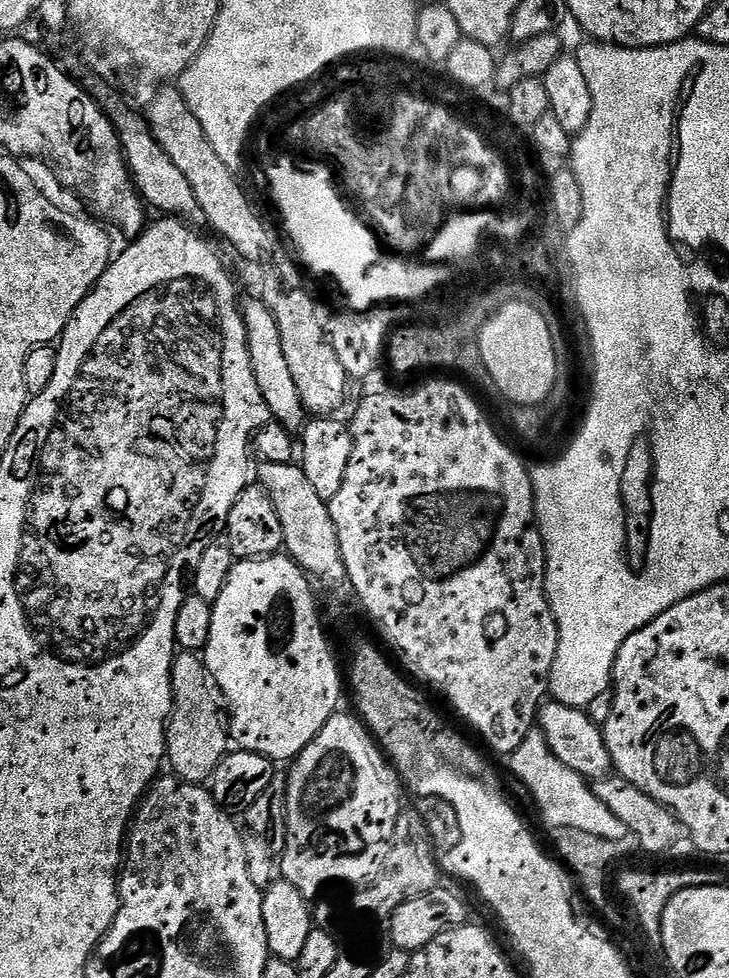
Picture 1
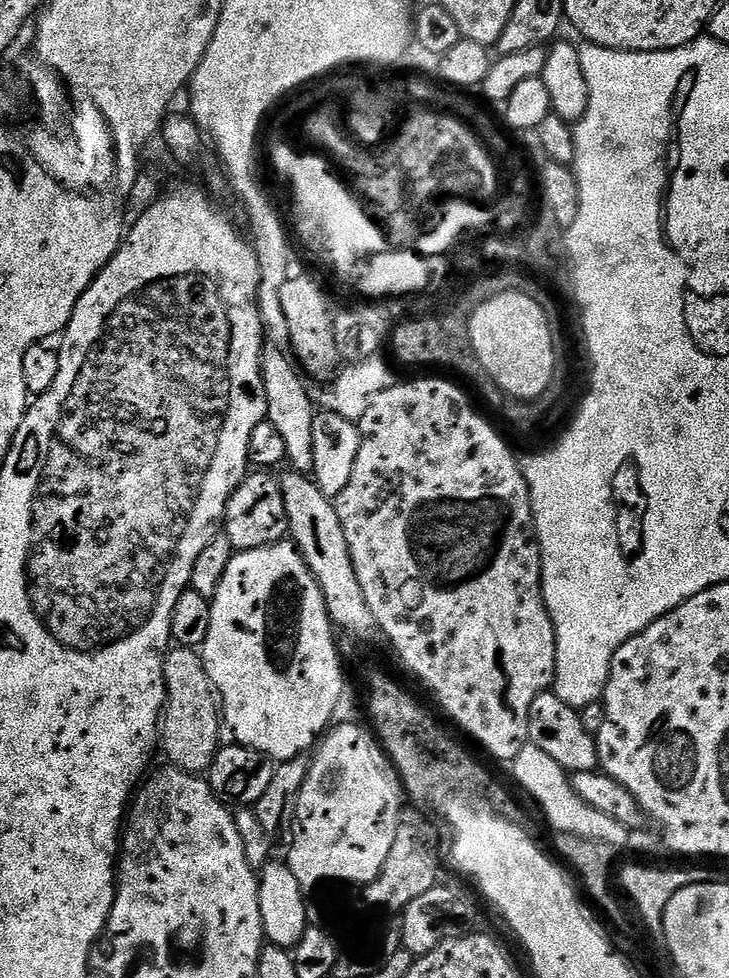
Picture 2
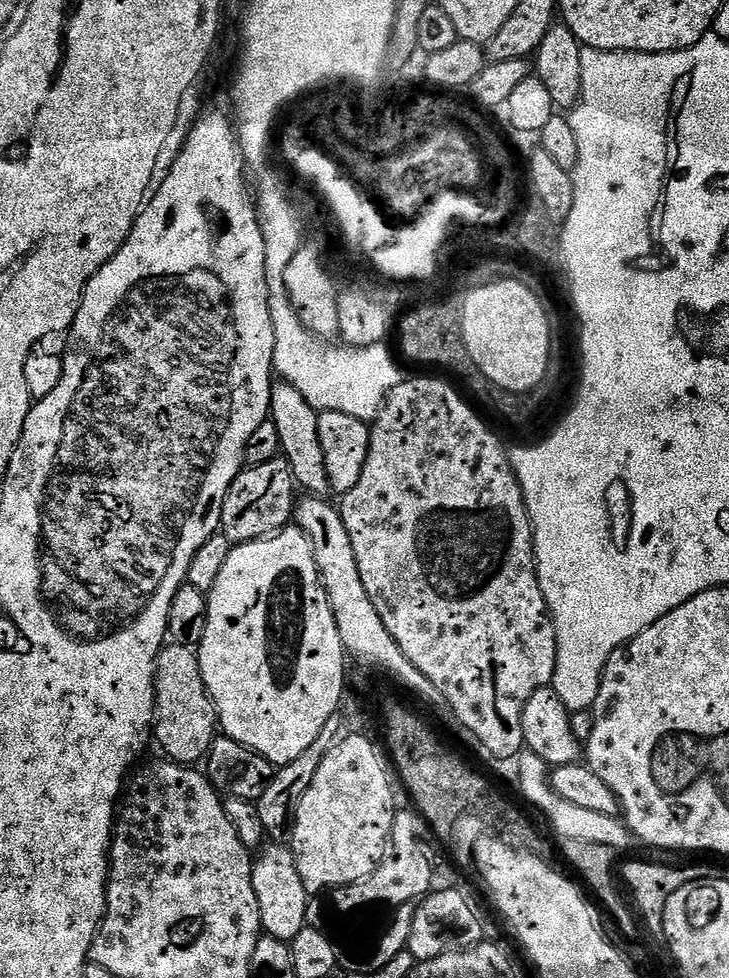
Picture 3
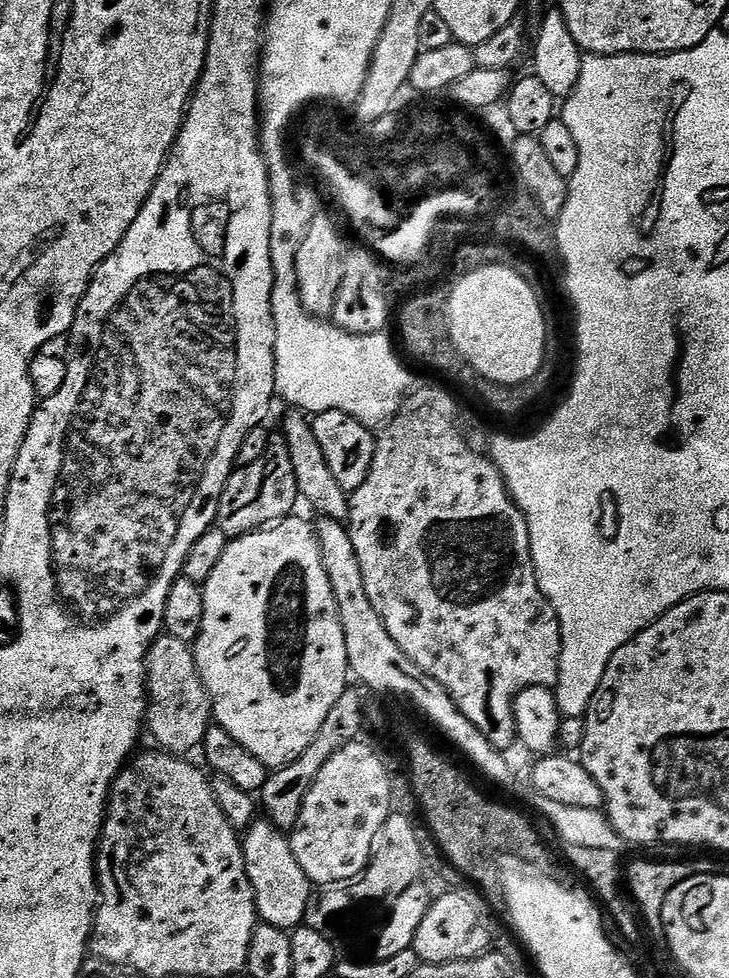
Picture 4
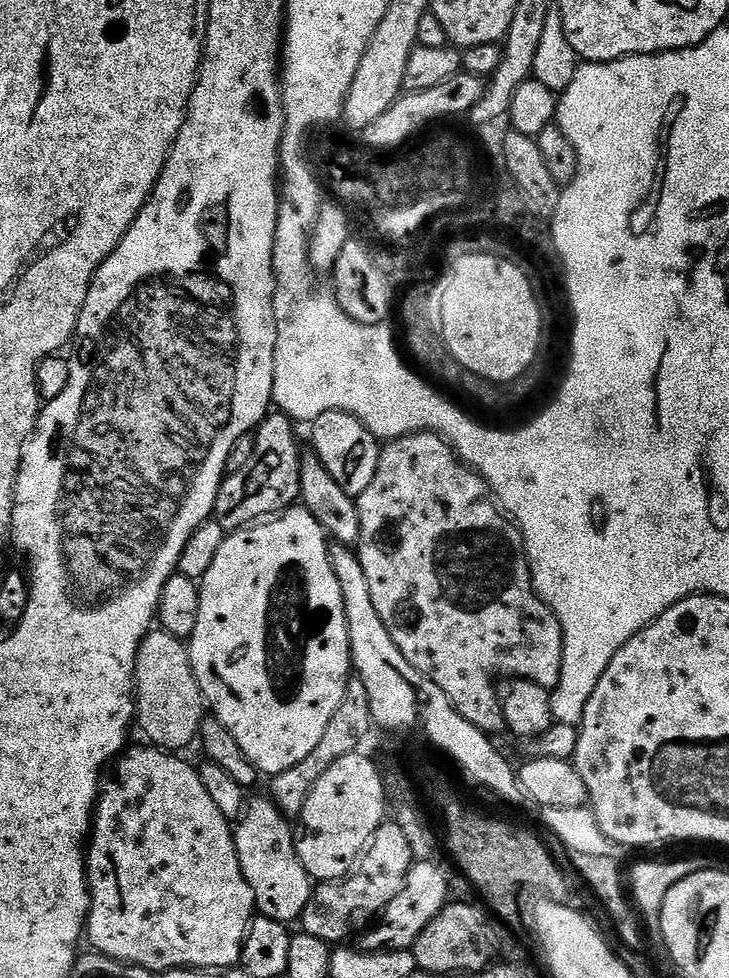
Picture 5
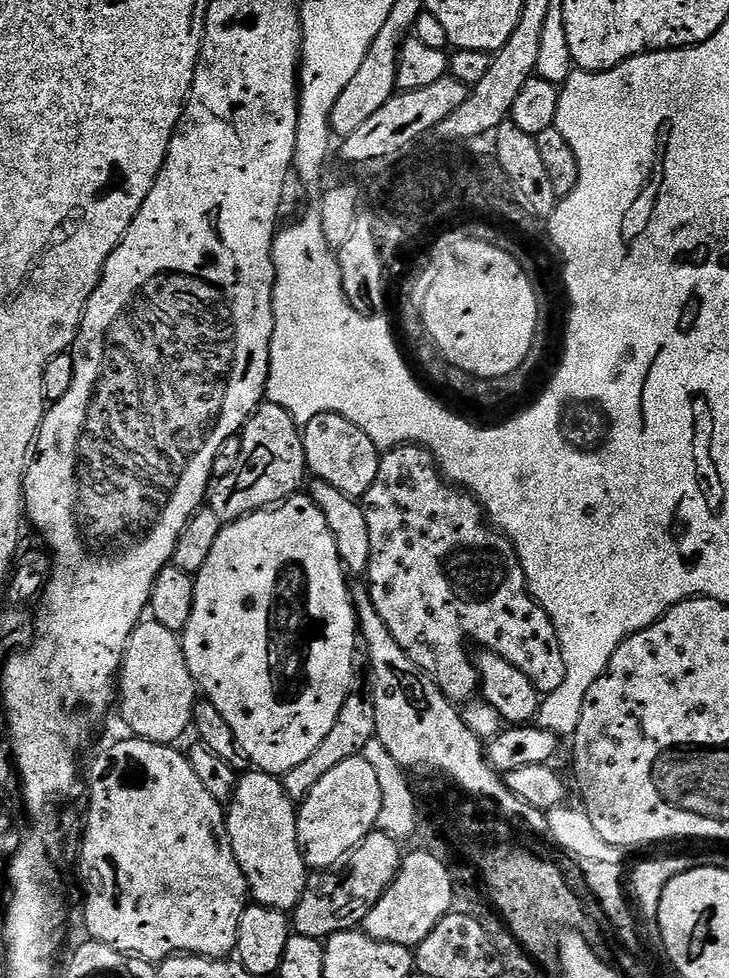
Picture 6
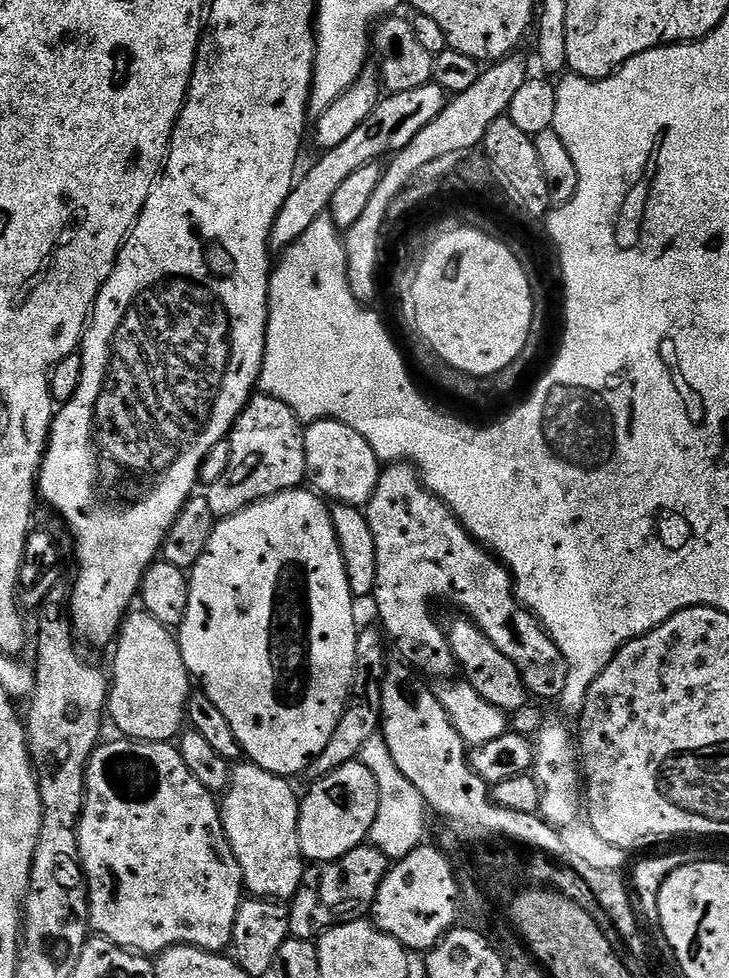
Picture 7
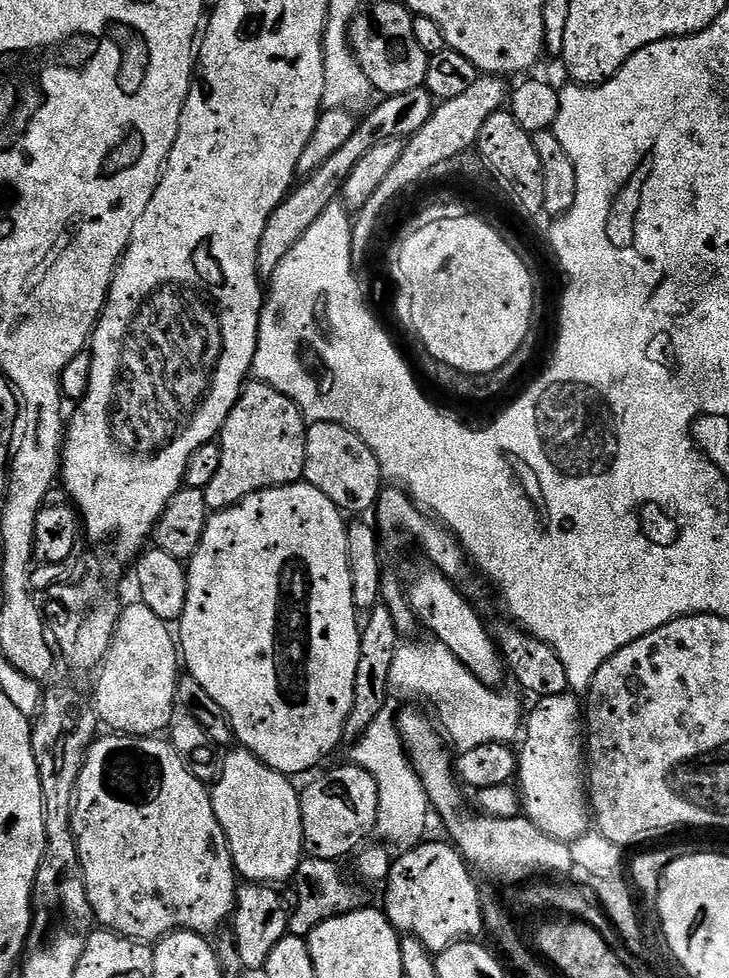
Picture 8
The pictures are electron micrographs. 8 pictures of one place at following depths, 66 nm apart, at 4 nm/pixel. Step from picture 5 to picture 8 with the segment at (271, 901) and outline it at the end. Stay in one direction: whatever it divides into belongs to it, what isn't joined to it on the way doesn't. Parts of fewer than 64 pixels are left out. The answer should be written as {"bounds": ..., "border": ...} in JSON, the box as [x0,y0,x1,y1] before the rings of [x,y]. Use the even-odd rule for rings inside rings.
{"bounds":[210,746,305,886],"border":[[[243,746],[233,747],[223,757],[220,777],[210,788],[212,805],[214,814],[228,839],[236,871],[245,881],[253,884],[284,886],[287,880],[289,883],[295,877],[305,851],[300,792],[292,784],[295,783],[284,773],[275,772],[273,768],[266,766],[255,754]]]}

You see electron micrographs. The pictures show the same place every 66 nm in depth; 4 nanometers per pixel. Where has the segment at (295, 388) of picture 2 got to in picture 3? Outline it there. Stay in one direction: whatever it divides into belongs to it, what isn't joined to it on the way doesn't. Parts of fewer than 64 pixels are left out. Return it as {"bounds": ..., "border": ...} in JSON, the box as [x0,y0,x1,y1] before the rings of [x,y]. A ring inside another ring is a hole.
{"bounds":[270,383,332,498],"border":[[[273,383],[270,418],[278,430],[282,459],[292,471],[292,479],[297,489],[305,488],[312,498],[324,498],[332,492],[330,478],[326,474],[326,460],[322,455],[322,442],[318,442],[318,412],[294,390],[292,384]]]}

